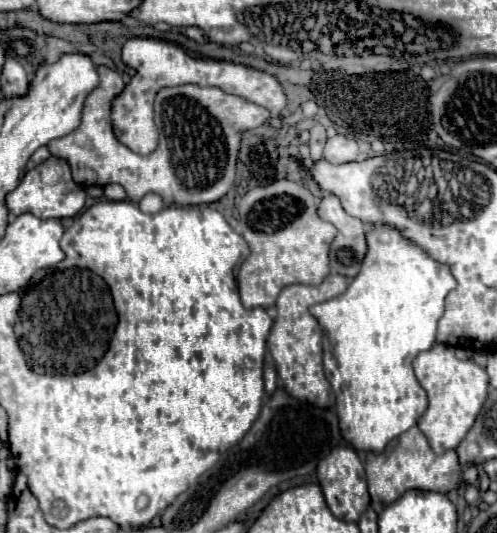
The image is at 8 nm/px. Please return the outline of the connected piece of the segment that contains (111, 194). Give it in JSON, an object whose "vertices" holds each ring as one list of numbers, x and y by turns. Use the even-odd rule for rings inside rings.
{"vertices":[[107,184,103,186,103,196,107,200,125,200,125,190,119,184]]}

